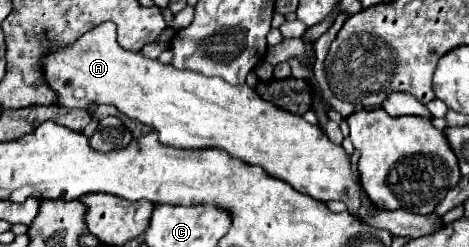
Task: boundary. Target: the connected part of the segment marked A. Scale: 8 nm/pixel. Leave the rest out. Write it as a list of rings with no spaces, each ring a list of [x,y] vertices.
[[[114,23],[94,27],[68,47],[50,49],[42,57],[42,71],[46,85],[54,91],[56,103],[62,107],[88,109],[92,103],[114,105],[126,117],[156,129],[160,133],[160,143],[164,145],[180,149],[222,149],[230,157],[248,165],[264,167],[268,175],[290,183],[298,193],[310,195],[318,201],[344,201],[350,213],[361,205],[359,172],[352,171],[350,157],[344,147],[332,143],[318,125],[310,125],[304,117],[280,111],[280,107],[260,99],[260,95],[248,85],[230,85],[218,77],[206,77],[196,71],[180,71],[172,65],[160,63],[158,59],[148,59],[142,53],[122,49],[116,41]]]

